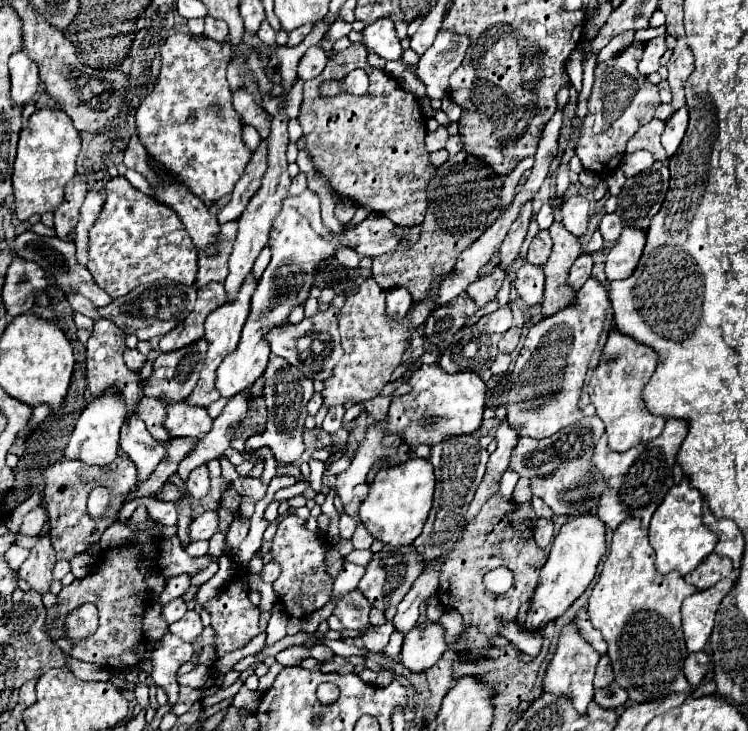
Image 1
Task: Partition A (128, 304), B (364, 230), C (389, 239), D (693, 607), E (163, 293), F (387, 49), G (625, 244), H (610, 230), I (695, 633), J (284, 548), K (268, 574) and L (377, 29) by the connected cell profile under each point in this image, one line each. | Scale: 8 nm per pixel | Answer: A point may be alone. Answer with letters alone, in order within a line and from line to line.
A E
B C
D I
F L
G
H
J
K

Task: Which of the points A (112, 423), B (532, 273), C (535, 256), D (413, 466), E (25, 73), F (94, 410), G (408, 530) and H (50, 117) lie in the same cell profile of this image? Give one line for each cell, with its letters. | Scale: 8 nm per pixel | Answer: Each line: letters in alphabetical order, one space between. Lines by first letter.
A F
B
C
D G
E
H

